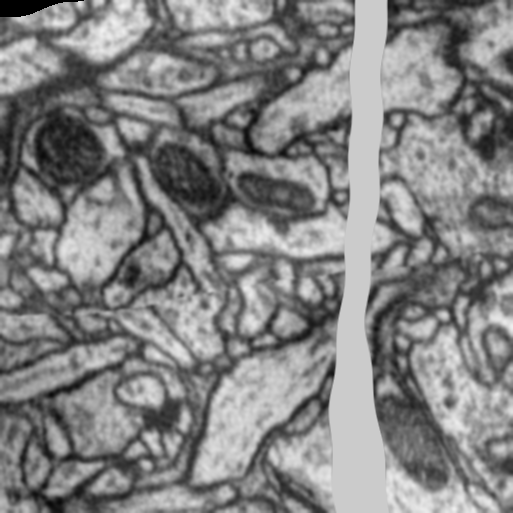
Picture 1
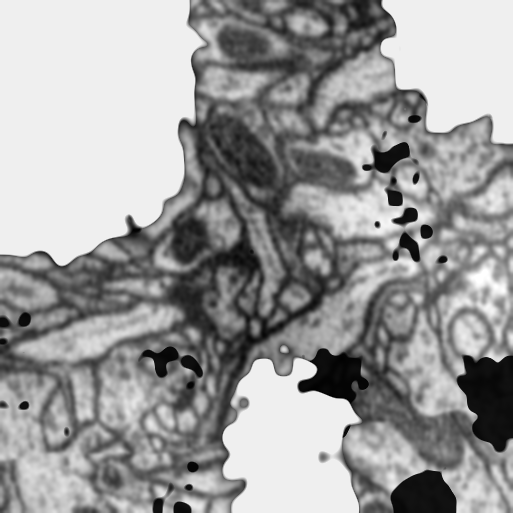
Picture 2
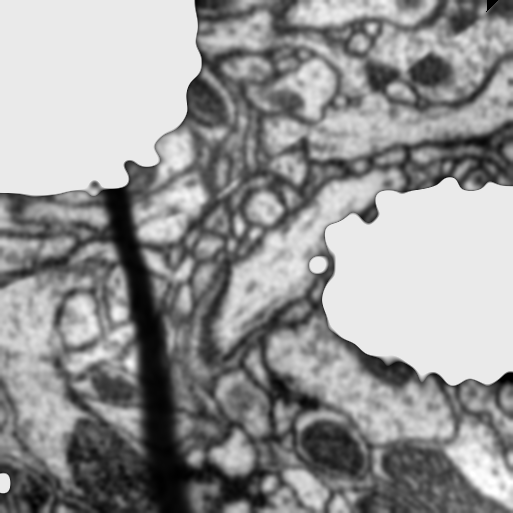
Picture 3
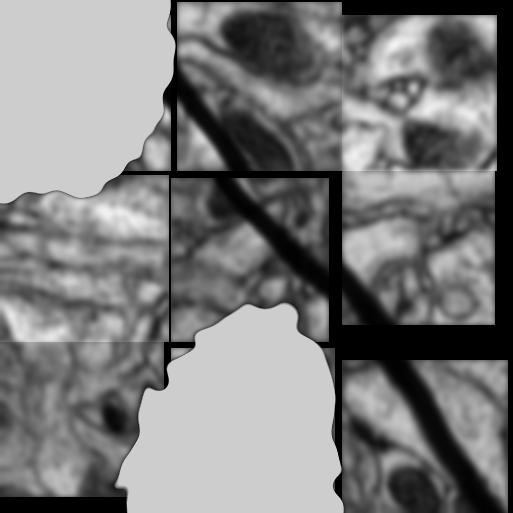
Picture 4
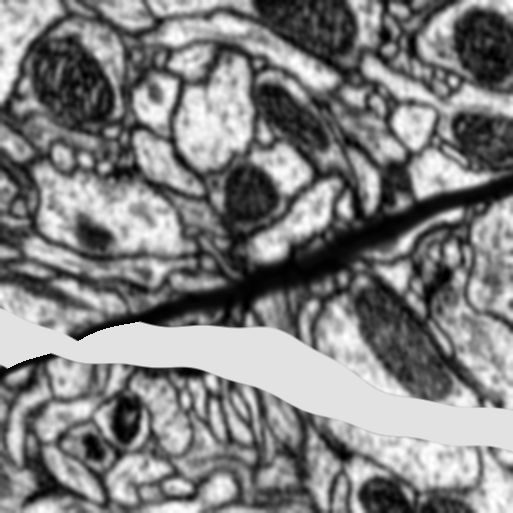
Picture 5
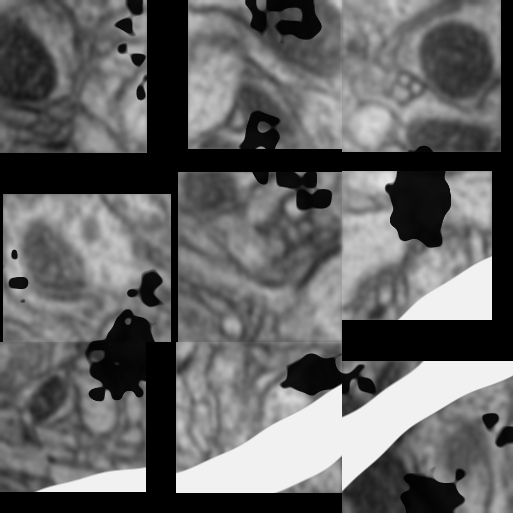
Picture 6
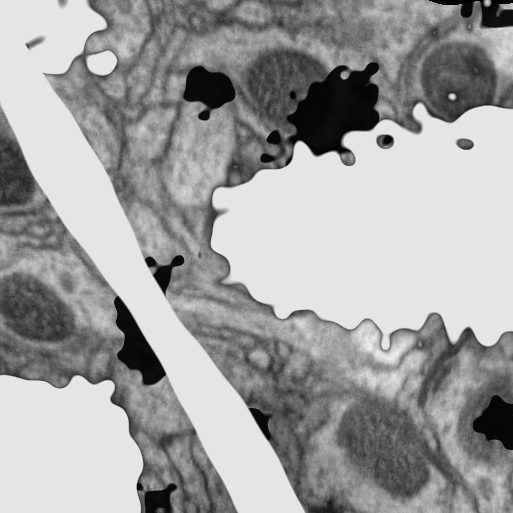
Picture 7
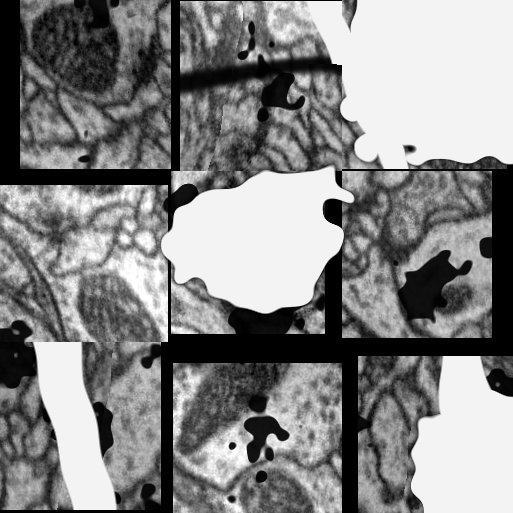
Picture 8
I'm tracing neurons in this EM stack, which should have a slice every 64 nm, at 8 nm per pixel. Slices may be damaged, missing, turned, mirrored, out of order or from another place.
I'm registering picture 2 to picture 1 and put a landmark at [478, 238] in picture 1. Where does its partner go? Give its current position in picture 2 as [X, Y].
[487, 216]

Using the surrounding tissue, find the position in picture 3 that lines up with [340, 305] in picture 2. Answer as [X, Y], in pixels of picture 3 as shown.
[316, 220]

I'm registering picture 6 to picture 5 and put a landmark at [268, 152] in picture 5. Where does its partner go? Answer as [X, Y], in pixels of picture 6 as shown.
[237, 135]

